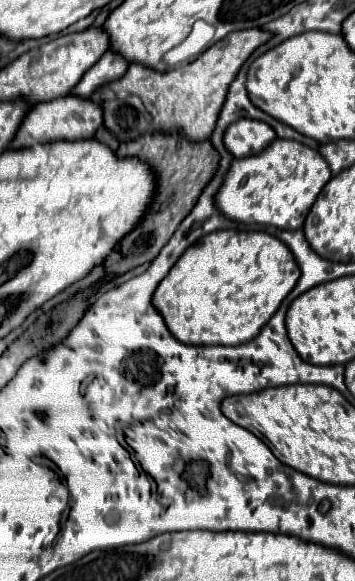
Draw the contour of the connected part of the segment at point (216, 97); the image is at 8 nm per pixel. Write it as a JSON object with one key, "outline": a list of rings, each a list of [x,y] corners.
{"outline":[[[248,28],[244,32],[232,32],[232,36],[224,36],[224,40],[218,40],[214,46],[204,50],[196,60],[190,64],[184,64],[180,68],[174,68],[170,72],[156,72],[152,68],[146,68],[142,64],[130,64],[128,72],[104,86],[100,86],[92,100],[100,102],[104,108],[104,124],[112,134],[116,134],[120,140],[126,138],[128,130],[128,118],[132,110],[136,108],[132,98],[140,96],[144,110],[152,116],[152,130],[168,132],[172,128],[182,128],[186,138],[190,140],[206,140],[212,134],[212,128],[216,126],[220,108],[224,106],[224,100],[228,96],[230,82],[236,78],[240,66],[248,60],[248,56],[268,42],[274,34],[260,30],[260,28]]]}

